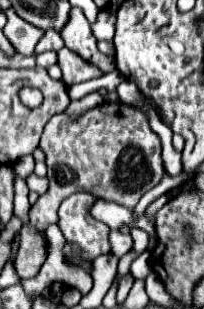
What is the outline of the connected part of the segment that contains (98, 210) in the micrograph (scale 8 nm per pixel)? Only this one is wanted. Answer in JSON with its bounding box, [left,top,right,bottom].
[89,200,155,248]

